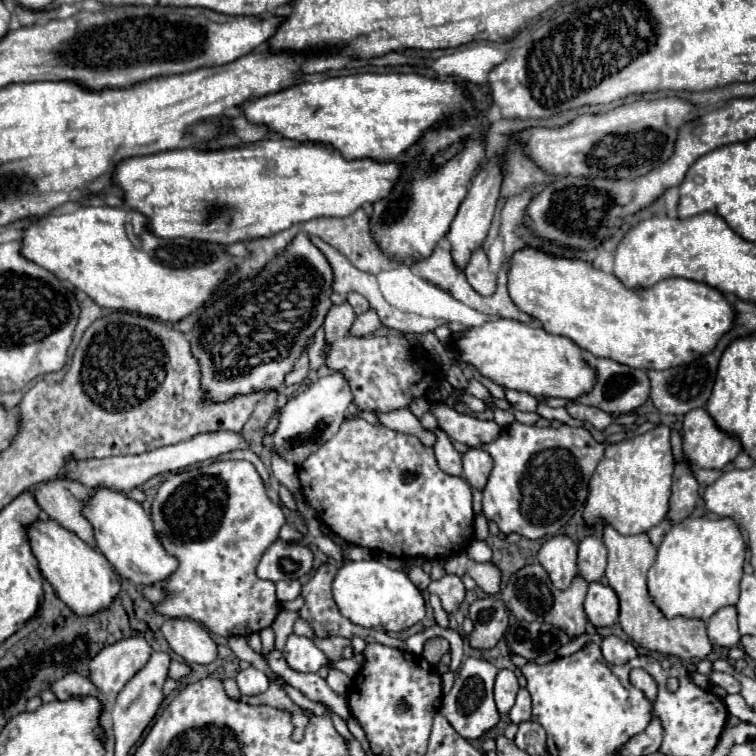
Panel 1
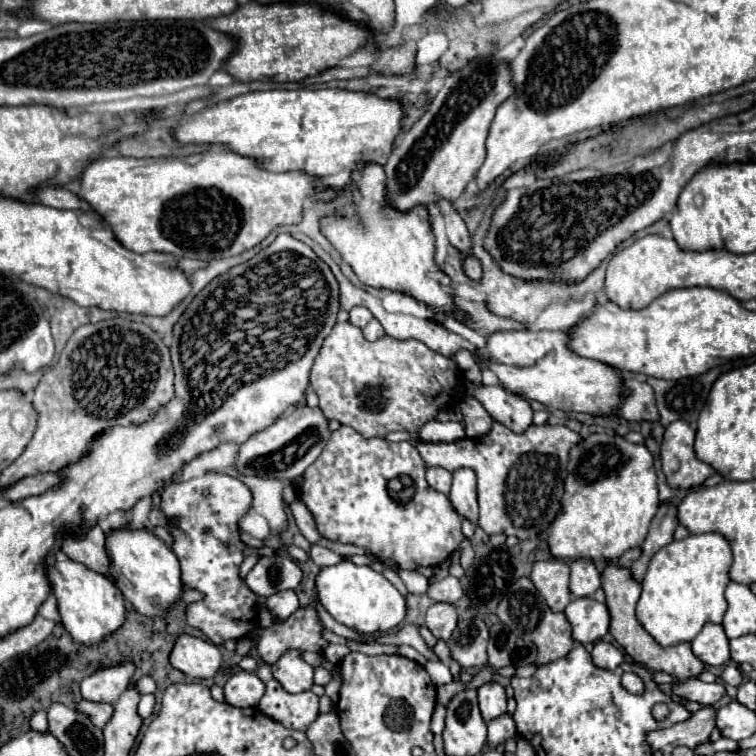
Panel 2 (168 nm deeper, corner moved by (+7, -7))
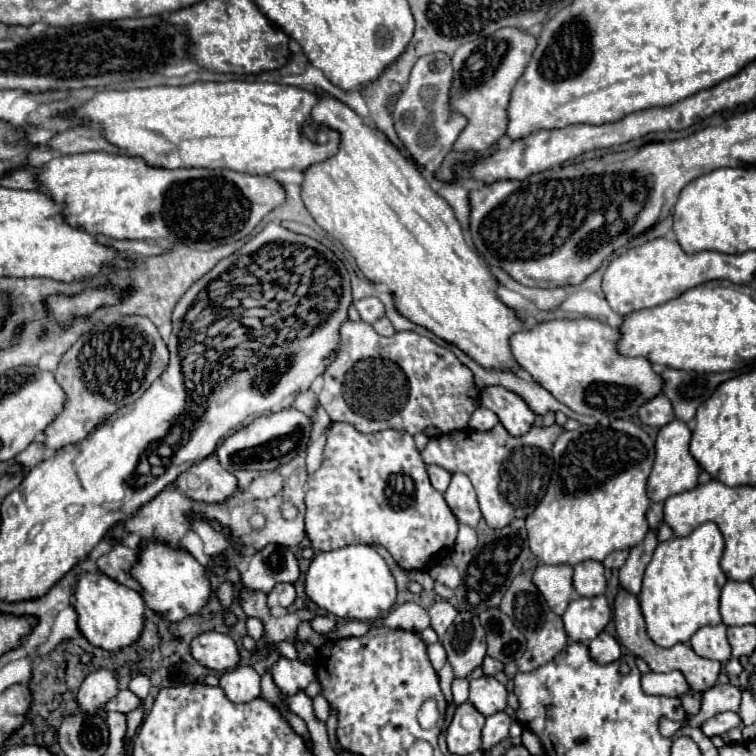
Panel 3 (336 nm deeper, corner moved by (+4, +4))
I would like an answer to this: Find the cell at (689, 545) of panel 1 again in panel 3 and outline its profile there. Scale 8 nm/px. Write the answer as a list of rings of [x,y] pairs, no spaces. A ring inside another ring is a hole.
[[[714,522],[698,526],[692,534],[660,542],[652,562],[644,572],[644,584],[638,594],[642,614],[646,618],[648,636],[658,646],[674,646],[688,642],[696,630],[708,624],[720,624],[720,590],[726,574],[720,568],[724,552],[724,536]]]

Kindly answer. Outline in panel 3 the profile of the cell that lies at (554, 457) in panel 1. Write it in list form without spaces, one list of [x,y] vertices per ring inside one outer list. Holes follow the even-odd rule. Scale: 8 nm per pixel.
[[[502,424],[488,432],[458,430],[434,436],[422,450],[426,464],[438,464],[448,472],[464,472],[478,494],[480,510],[488,526],[504,528],[514,518],[528,518],[544,498],[554,468],[552,446],[564,432],[562,426],[532,426],[524,436],[510,436]]]

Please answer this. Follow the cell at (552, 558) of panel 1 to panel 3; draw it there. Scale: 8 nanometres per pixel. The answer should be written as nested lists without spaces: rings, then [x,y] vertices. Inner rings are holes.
[[[540,564],[534,570],[534,584],[548,600],[548,606],[562,614],[572,600],[572,566],[570,564]]]

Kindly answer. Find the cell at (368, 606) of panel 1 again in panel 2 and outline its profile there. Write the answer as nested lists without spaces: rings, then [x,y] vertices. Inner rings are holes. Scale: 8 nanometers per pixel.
[[[343,561],[335,567],[323,567],[315,577],[317,599],[325,611],[341,625],[361,633],[375,635],[395,629],[405,617],[405,599],[403,595],[375,569],[361,567],[351,561]]]

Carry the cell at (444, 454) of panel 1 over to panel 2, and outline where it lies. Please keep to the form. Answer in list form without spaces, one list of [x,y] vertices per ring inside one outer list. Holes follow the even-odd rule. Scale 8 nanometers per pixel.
[[[431,467],[431,469],[427,469],[427,483],[435,489],[435,491],[439,491],[439,493],[449,493],[449,489],[451,489],[451,473],[449,471],[445,471],[445,469],[441,469],[441,467]]]

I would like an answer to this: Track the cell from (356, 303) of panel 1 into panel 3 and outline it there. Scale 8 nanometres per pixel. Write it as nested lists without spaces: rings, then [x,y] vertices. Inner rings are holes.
[[[362,298],[354,306],[364,322],[376,322],[380,316],[384,316],[384,304],[378,298]]]

